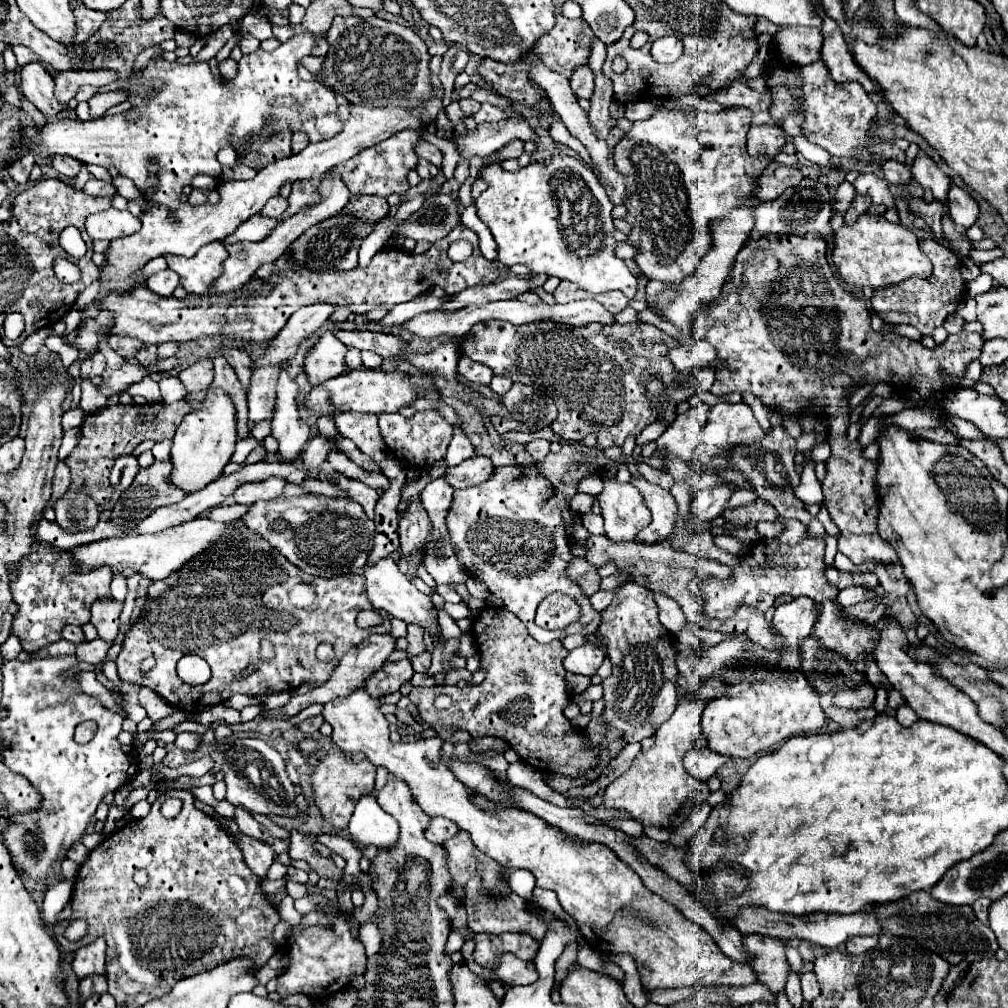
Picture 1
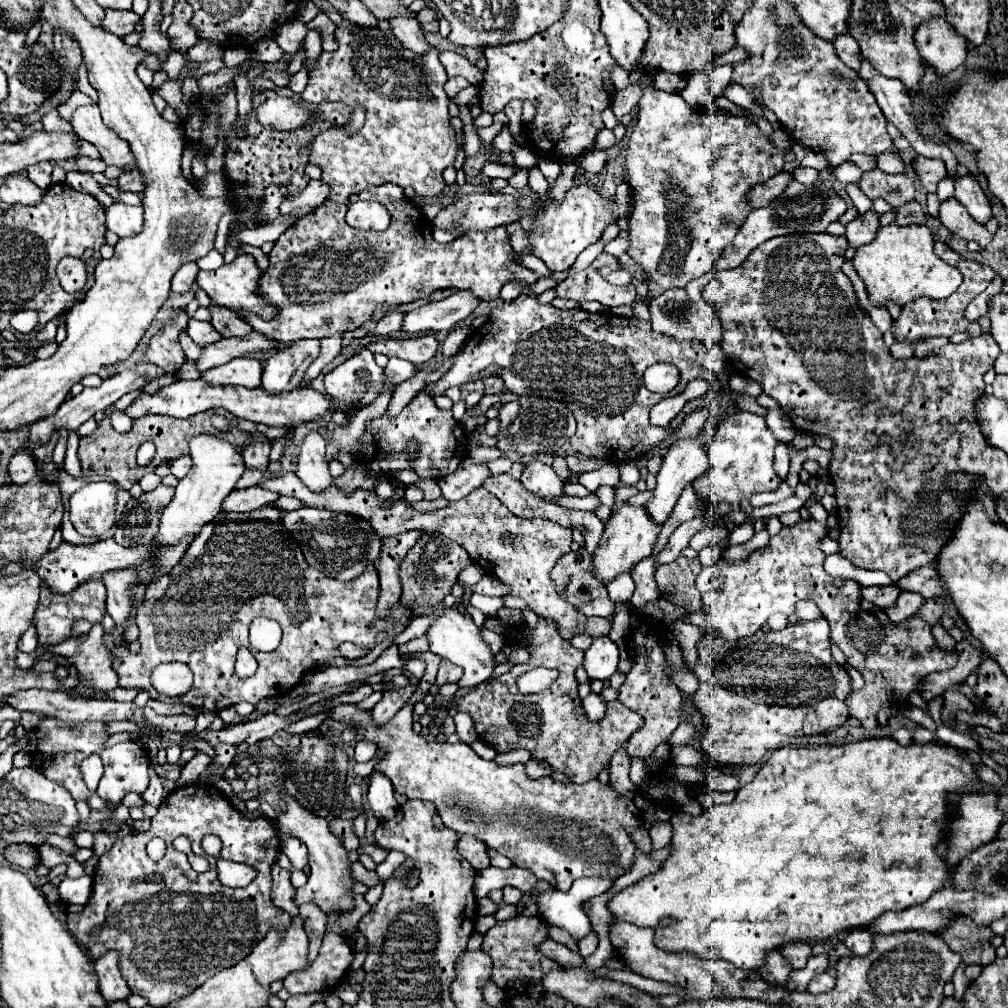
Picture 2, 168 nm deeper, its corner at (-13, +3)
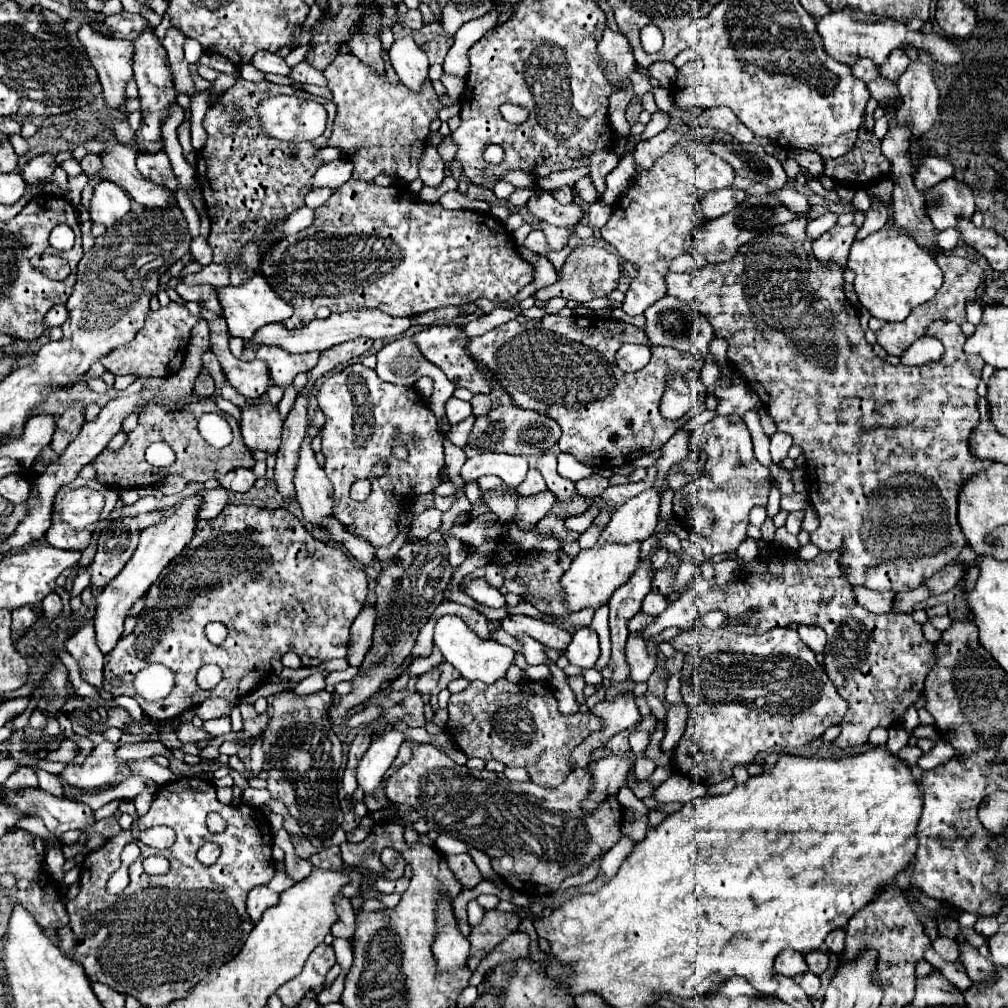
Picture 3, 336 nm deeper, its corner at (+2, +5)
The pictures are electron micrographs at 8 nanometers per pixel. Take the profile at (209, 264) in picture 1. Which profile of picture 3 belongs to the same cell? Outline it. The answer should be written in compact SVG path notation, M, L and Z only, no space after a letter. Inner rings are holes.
M257 273L253 277L247 277L243 283L239 285L225 285L225 287L217 287L215 289L217 293L217 299L223 307L223 317L227 321L227 327L229 327L229 333L235 335L235 337L243 337L243 339L249 339L253 337L253 333L261 327L261 325L269 325L269 323L279 323L279 321L285 321L287 317L293 315L293 309L289 303L281 301L273 289L269 289L267 281Z

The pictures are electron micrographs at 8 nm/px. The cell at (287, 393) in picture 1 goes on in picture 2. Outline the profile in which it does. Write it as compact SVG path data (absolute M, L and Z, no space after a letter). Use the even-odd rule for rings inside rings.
M310 433L304 439L304 445L302 445L302 451L298 457L296 475L314 493L322 493L334 483L334 479L328 471L324 447L326 447L324 437L320 433Z

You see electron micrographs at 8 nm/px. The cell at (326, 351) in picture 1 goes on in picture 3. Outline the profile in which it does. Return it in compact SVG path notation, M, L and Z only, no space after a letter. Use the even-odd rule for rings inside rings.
M361 363L347 365L343 371L331 375L319 387L317 403L327 419L321 439L323 455L327 459L323 469L333 483L333 515L343 525L353 525L353 533L371 545L389 545L397 537L397 511L403 505L403 501L397 499L433 493L441 483L441 471L445 467L445 435L437 427L433 411L415 387L381 381L373 369ZM397 431L401 431L403 441L407 443L407 461L399 461L391 455L389 443ZM379 461L387 463L387 473L371 477L371 471ZM357 479L371 481L371 495L365 501L353 501L349 497L349 489Z

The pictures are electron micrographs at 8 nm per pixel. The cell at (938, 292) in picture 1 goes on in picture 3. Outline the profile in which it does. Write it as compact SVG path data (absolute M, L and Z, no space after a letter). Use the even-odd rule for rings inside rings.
M939 251L939 253L935 255L935 261L937 261L939 267L943 267L943 273L945 273L945 281L943 281L941 289L937 291L937 295L935 295L931 301L927 301L927 303L915 307L915 309L911 311L911 315L909 315L905 321L899 321L899 323L885 323L885 325L877 331L877 343L879 343L889 355L897 355L897 357L899 357L899 355L901 355L905 349L909 349L919 337L927 335L929 325L935 323L935 321L955 321L955 323L959 323L959 325L963 325L963 323L967 321L965 303L975 297L975 291L977 291L979 285L983 283L983 269L981 269L975 261L971 261L971 259L963 259L963 257L955 257L955 255L947 257L947 255L943 255L943 251Z

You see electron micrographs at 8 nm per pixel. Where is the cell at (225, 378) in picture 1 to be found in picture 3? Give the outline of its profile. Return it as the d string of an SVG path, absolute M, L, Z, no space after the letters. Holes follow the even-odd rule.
M239 467L239 469L233 469L229 471L225 477L219 479L219 485L225 487L225 489L233 489L233 491L247 491L253 487L255 483L255 473L253 469L245 469L245 467Z

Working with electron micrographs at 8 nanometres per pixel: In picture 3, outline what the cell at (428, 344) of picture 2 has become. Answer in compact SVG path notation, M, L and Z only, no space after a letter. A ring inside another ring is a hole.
M449 325L425 327L423 331L415 333L415 335L411 337L411 341L417 345L417 349L421 351L421 355L423 355L429 363L437 365L437 367L447 375L447 379L449 379L455 387L465 387L465 389L469 389L471 393L489 393L489 391L491 391L491 387L489 387L485 375L481 373L481 369L477 367L477 363L471 361L471 357L465 353L465 341L467 341L467 337L461 335L461 329L459 329L459 327L455 327L455 325L451 325L451 327L449 327Z

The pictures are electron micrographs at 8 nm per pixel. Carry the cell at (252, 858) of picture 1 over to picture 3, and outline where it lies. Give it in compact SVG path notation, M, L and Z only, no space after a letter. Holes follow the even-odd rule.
M257 885L247 895L247 913L251 915L253 923L261 919L265 909L275 907L279 903L279 893L271 891L267 885Z

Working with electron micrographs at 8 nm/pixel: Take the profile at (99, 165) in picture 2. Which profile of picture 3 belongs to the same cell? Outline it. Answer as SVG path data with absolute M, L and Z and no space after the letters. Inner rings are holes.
M87 153L83 159L81 159L81 169L83 173L87 175L97 175L101 171L101 159L93 153Z

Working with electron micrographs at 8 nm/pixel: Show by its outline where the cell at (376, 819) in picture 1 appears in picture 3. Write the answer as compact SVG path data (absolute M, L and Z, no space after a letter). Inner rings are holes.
M387 729L383 737L377 735L373 737L373 745L369 745L367 753L363 755L357 767L357 783L365 795L373 795L379 789L383 775L387 773L393 759L397 757L403 739L405 739L403 733L391 729Z

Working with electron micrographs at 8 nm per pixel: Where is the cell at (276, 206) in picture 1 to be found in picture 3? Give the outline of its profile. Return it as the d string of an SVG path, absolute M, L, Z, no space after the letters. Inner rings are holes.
M331 161L331 163L323 163L317 173L313 175L313 181L311 181L311 191L313 189L323 189L323 187L341 187L343 183L347 183L351 179L351 173L353 169L349 169L349 161Z

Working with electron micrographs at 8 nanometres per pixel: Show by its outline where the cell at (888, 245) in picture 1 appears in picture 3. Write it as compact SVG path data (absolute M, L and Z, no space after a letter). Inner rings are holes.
M881 229L853 243L847 267L855 271L859 303L883 321L905 321L913 307L929 301L943 283L943 273L929 251L903 229Z

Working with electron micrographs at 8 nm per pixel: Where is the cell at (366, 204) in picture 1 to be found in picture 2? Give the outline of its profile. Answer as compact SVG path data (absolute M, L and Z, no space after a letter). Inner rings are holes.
M392 183L350 195L348 203L326 201L314 213L284 231L268 257L270 267L260 279L260 291L264 299L280 307L280 313L272 321L248 315L248 323L252 329L280 343L324 339L340 331L354 331L370 319L374 309L428 299L438 289L466 289L482 301L496 301L508 281L518 279L526 285L538 281L534 271L516 263L506 227L466 231L456 241L440 245L432 237L430 219ZM360 199L378 201L388 209L392 215L388 231L358 231L346 223L344 215L350 203ZM422 225L426 225L426 235ZM356 241L368 243L364 249L356 251ZM416 241L422 241L422 247ZM326 319L332 319L332 325L328 325Z

